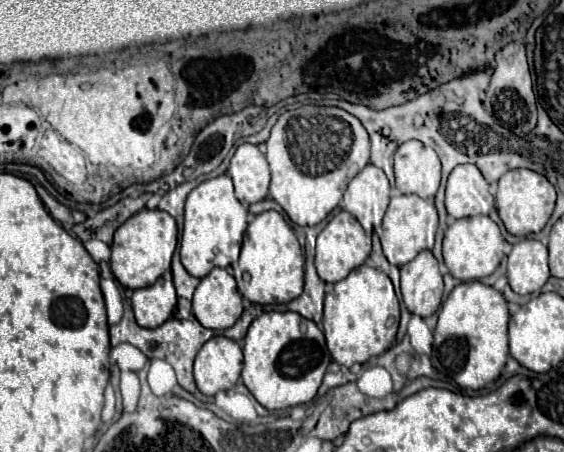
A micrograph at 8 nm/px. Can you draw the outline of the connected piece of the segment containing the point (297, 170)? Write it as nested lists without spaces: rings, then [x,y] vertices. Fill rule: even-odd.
[[[305,105],[295,111],[285,111],[271,129],[267,145],[267,161],[271,167],[271,187],[269,195],[283,207],[289,219],[297,225],[317,225],[321,223],[341,201],[349,181],[367,165],[369,161],[369,135],[361,121],[339,107],[315,107]]]

